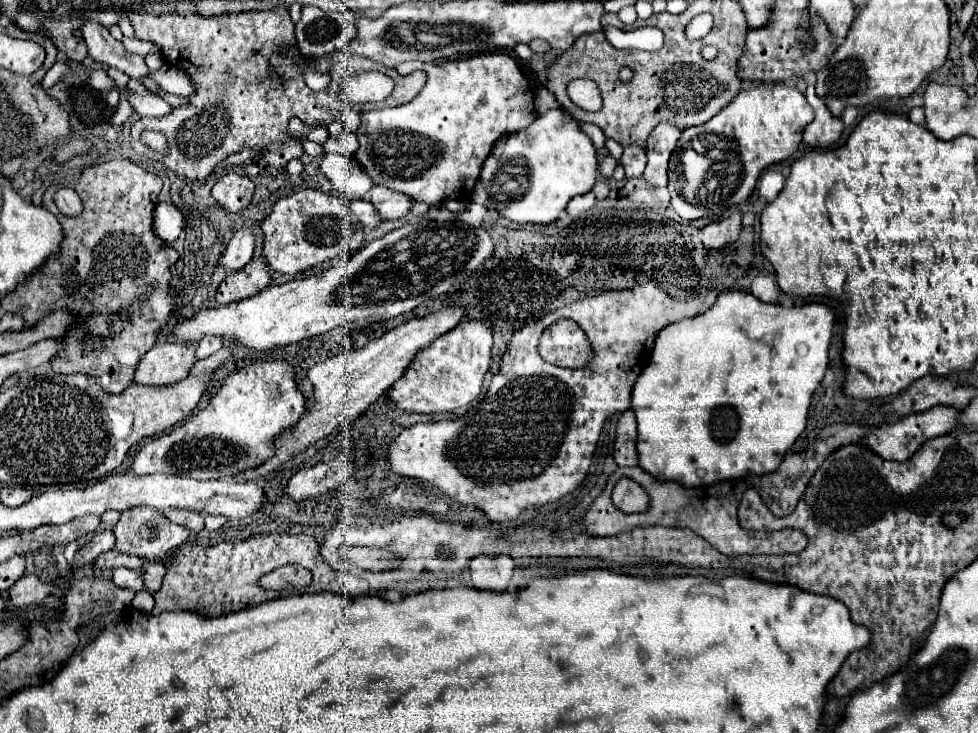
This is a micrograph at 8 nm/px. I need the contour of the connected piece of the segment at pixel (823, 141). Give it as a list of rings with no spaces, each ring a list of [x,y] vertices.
[[[809,85],[805,93],[809,105],[815,109],[815,119],[807,125],[803,133],[803,141],[811,147],[829,147],[833,145],[843,131],[843,121],[841,117],[829,115],[829,107],[825,107],[825,101],[821,101],[815,95],[815,87]]]

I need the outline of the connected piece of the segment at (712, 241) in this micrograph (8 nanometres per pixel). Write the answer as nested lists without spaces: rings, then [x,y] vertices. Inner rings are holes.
[[[735,211],[731,217],[713,221],[701,229],[701,239],[707,249],[721,249],[737,241],[741,233],[741,211]]]

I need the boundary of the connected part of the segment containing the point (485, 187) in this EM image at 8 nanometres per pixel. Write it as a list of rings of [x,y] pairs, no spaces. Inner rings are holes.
[[[551,109],[543,115],[537,115],[527,129],[497,139],[491,155],[483,163],[481,177],[471,199],[483,207],[497,209],[503,217],[517,223],[551,223],[575,195],[591,191],[591,187],[595,185],[595,173],[597,153],[591,139],[577,127],[577,121],[565,109]]]

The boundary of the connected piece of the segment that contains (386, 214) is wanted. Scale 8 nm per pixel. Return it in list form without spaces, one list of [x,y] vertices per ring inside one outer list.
[[[373,187],[369,191],[371,195],[371,203],[373,207],[377,209],[377,213],[381,215],[383,221],[389,221],[389,219],[401,219],[409,213],[409,207],[411,207],[411,199],[403,193],[397,193],[397,191],[391,191],[387,187]]]

